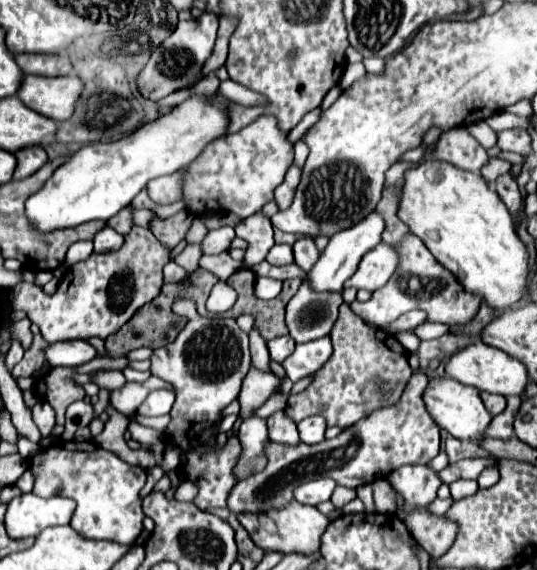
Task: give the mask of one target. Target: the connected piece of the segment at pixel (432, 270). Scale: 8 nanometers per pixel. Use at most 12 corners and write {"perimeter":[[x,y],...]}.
{"perimeter":[[407,233],[397,273],[369,301],[351,303],[377,327],[421,309],[451,327],[481,297]]}

